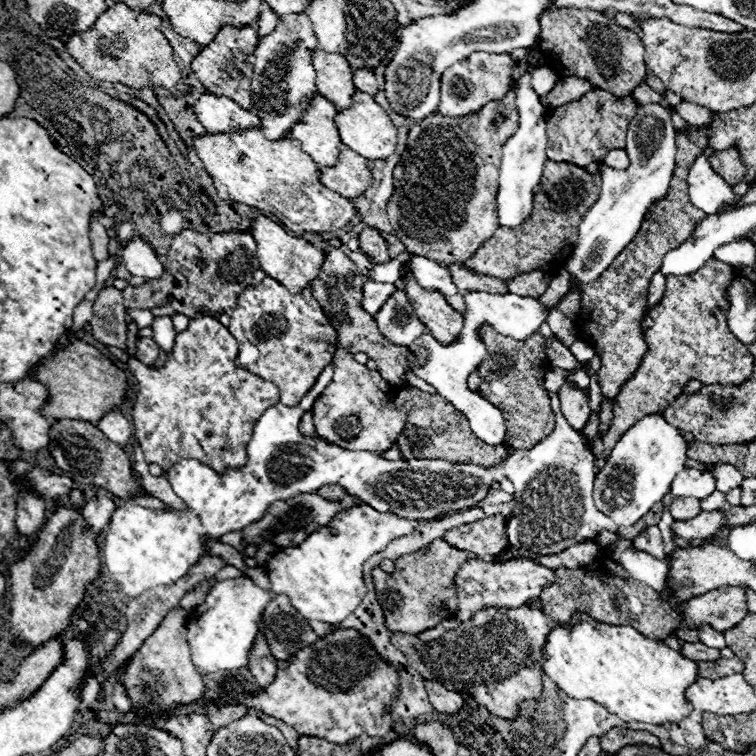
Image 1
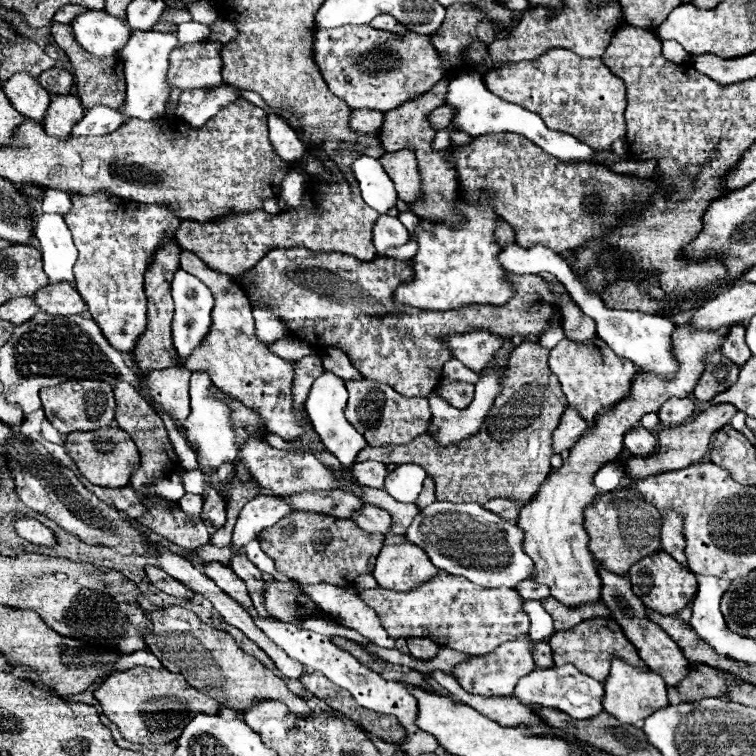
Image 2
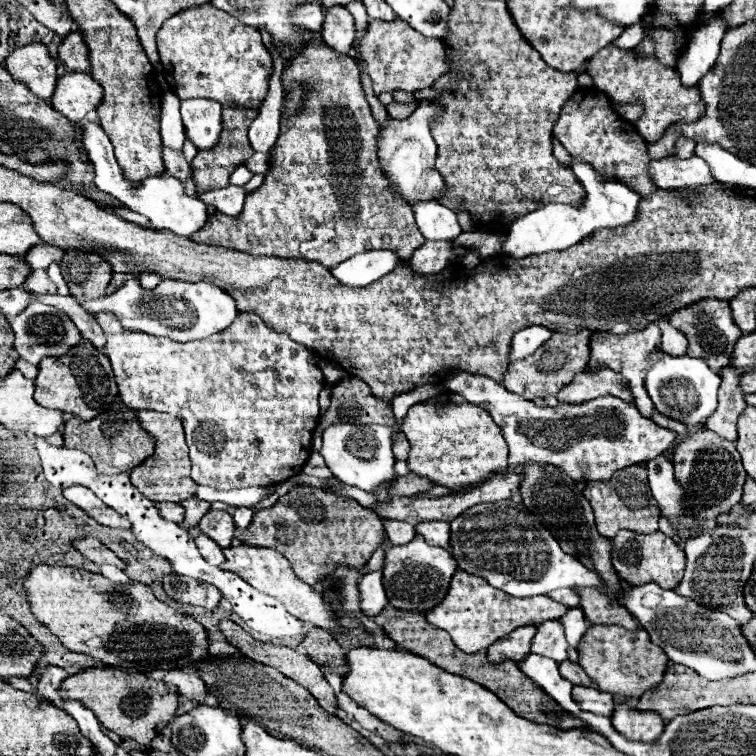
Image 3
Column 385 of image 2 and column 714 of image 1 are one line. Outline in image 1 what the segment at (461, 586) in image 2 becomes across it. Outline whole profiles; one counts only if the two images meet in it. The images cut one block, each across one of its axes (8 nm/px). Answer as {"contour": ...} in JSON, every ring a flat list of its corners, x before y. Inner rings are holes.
{"contour":[[720,586,702,596,694,596,686,606,688,624,700,624,702,620,718,632,736,626,748,614,746,594,742,588]]}

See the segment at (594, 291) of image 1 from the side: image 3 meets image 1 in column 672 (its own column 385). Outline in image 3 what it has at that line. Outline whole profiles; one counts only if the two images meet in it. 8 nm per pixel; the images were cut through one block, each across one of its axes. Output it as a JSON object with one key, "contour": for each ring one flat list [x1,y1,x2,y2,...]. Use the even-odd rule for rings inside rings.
{"contour":[[322,38,310,40,302,48,302,56,296,56,280,76,282,86,304,86,306,94,294,116,288,116,280,124,280,136,272,148,270,170,264,184,254,190,238,216,226,216,212,212,206,228,190,236,194,242,224,246,254,256,278,256,278,258,304,258,334,268,354,254,388,248,394,250,402,260,410,258,412,252,426,240,420,234,414,214,406,202,390,188,390,180,378,164,378,122,370,114,370,104,360,84,360,72,348,54,332,52]]}

